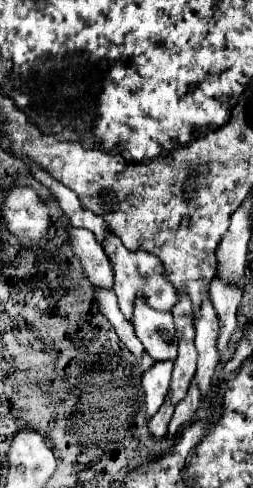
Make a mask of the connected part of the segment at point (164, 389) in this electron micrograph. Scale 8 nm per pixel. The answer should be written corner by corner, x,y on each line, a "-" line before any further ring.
155,362
145,374
143,374
143,388
145,388
145,406
147,416
151,418
159,406
163,404
167,392
169,392
169,380
173,372
173,362

